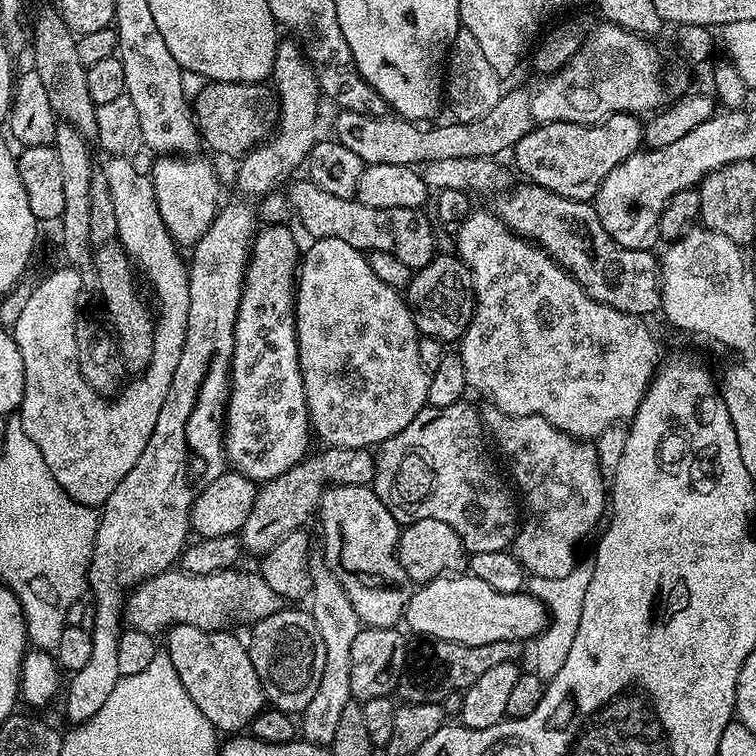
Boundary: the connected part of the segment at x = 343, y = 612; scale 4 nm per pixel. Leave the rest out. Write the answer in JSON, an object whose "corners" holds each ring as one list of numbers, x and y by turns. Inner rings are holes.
{"corners":[[313,559,311,566,310,611,314,618,314,626,318,626,318,634,322,634,326,662,322,665,322,682,318,682,314,698,310,698,310,706,306,706,304,711,299,713,298,732,311,744,331,746,342,709,353,699,350,690,350,646,354,646,354,638,358,638,362,625,358,614,354,614,354,606,350,606,350,598,346,598,346,590,342,590,342,582,334,578,323,559]]}

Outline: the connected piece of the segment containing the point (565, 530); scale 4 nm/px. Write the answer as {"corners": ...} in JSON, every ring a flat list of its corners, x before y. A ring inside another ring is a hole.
{"corners":[[488,406,485,409,482,419,487,435,493,445,496,443,500,447,501,454,512,460,512,480,517,488,515,491,518,496,520,491,520,496,524,499,522,519,516,529,514,555,529,577,537,576,547,580,566,578,577,566,576,555,580,552,580,543,592,531,597,531,598,525,606,516,606,472,600,466,595,447,560,432,541,416,505,416,497,408]]}

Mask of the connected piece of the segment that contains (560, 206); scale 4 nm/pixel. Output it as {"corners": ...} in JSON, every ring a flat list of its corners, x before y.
{"corners":[[520,182,516,196,500,200,498,215,510,231,531,241,551,256,565,272,586,290,590,298,622,310,631,316,648,318,660,306,660,266,651,251,623,248,603,229,595,207,589,201,562,198,542,186]]}

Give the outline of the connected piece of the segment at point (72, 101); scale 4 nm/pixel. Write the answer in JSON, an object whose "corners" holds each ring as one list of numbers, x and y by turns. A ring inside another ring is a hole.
{"corners":[[57,9,42,11,34,24,34,64,36,71,49,95,50,106,57,117,74,126,86,140,97,136,96,105,90,98,86,83,86,68,78,56,75,33,66,27]]}

